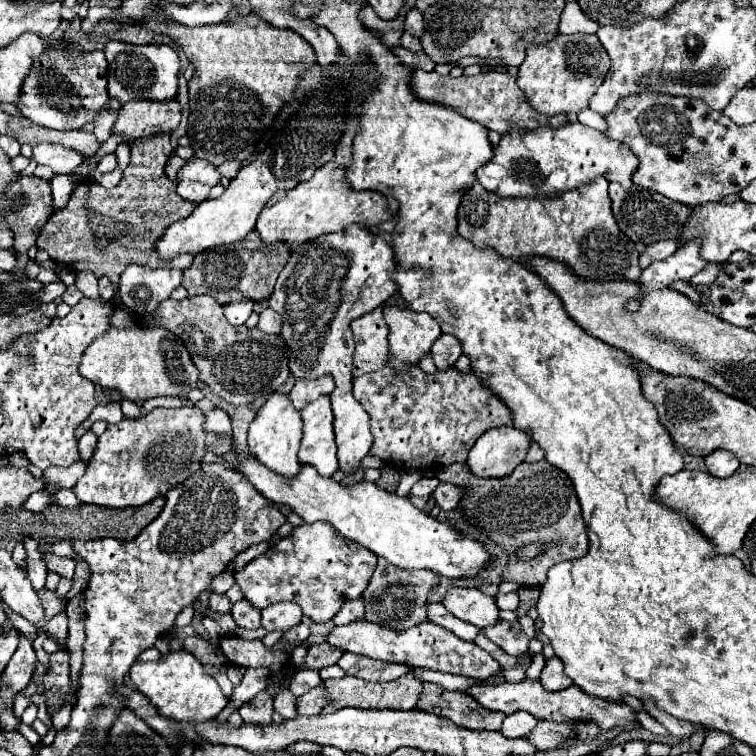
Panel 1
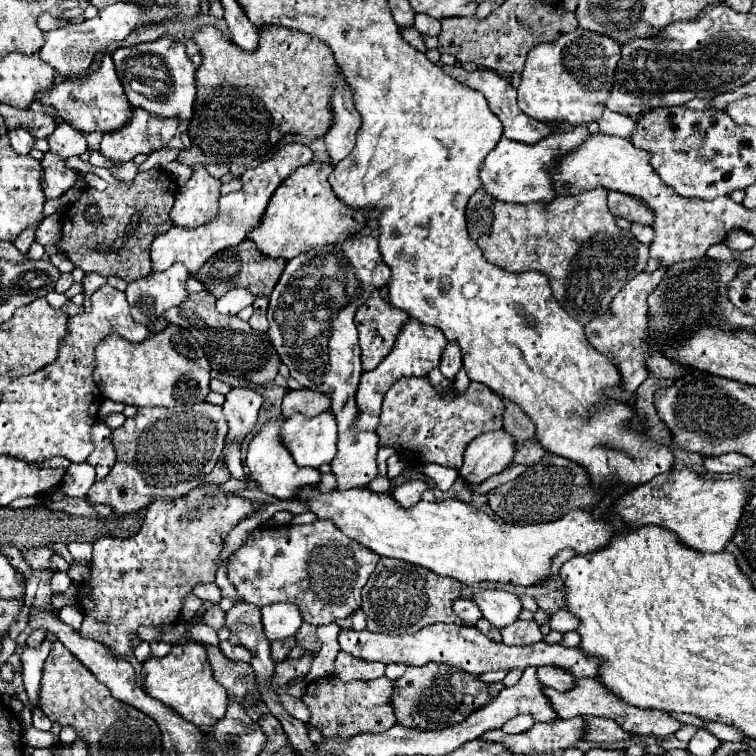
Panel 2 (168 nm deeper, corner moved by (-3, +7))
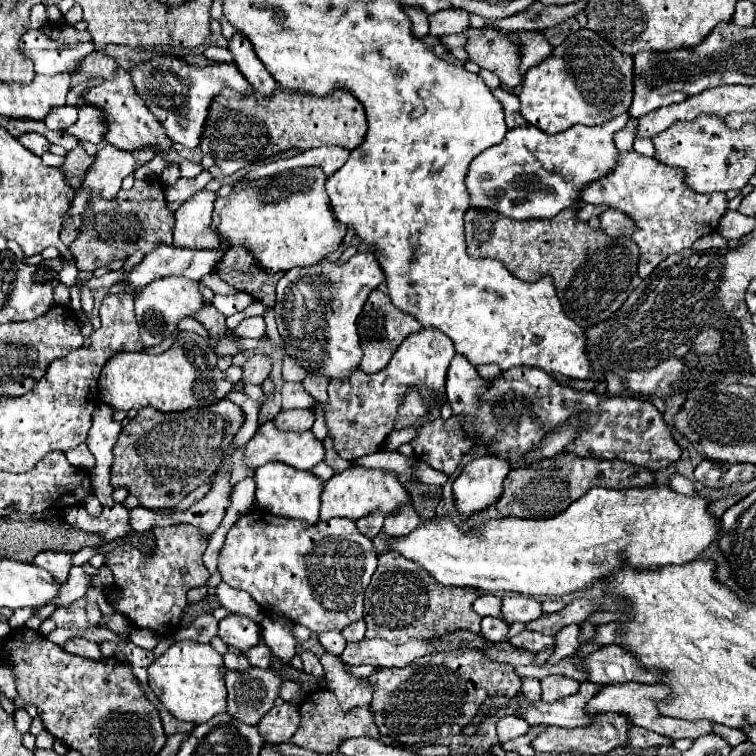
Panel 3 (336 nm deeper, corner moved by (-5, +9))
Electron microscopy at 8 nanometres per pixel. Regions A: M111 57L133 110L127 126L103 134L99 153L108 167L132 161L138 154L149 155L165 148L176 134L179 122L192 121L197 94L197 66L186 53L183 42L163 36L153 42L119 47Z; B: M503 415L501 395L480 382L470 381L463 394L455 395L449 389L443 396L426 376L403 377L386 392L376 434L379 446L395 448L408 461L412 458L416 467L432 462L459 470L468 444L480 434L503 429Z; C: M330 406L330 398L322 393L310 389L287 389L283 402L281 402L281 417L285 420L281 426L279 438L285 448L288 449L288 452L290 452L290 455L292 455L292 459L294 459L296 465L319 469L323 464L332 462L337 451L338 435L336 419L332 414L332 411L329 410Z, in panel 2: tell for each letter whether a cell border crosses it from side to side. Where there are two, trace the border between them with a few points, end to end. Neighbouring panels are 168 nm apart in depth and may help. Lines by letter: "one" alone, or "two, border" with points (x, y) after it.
A: two, border (133, 108), (140, 107), (152, 115), (161, 118), (175, 117), (179, 121)
B: one
C: two, border (328, 410), (324, 410), (313, 417), (296, 412), (285, 419)

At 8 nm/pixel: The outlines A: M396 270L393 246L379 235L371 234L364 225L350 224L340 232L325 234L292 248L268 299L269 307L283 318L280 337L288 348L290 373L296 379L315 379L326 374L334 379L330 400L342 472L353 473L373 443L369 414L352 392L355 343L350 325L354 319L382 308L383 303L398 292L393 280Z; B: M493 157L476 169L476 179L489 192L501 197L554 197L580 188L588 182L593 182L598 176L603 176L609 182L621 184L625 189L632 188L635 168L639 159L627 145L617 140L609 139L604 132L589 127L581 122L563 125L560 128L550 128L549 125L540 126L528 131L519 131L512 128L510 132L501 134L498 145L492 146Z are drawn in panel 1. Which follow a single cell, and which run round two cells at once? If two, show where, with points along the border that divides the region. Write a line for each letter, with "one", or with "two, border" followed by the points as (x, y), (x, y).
A: one
B: one

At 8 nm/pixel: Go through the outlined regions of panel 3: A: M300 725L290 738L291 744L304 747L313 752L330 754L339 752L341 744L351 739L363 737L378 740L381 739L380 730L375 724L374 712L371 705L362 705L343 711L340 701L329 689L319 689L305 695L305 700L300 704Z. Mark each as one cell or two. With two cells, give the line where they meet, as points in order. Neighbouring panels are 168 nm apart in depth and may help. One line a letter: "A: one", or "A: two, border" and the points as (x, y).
A: one

